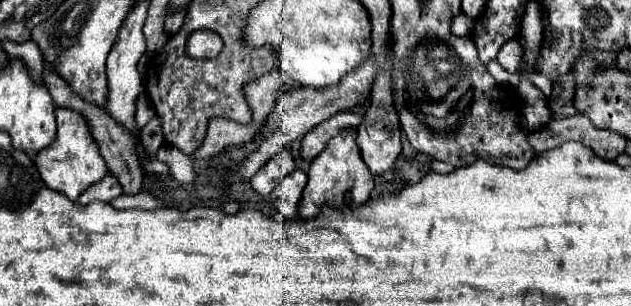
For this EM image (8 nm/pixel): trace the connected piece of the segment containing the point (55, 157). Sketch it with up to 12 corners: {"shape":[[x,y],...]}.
{"shape":[[77,112],[35,156],[47,188],[75,200],[109,170]]}

